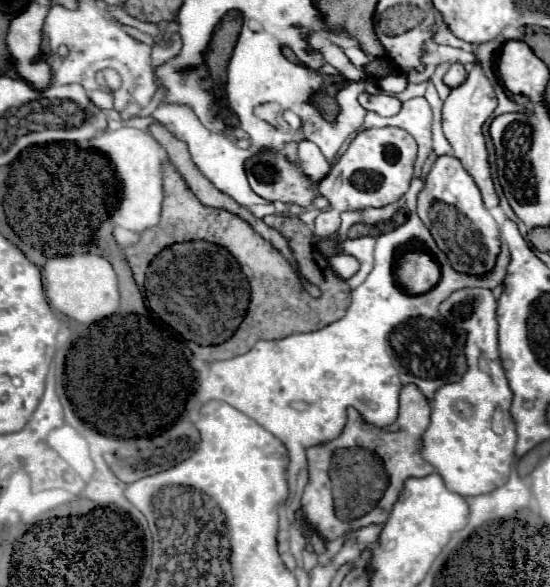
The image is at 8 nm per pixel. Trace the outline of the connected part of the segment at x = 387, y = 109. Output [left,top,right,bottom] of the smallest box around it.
[359,94,403,116]

